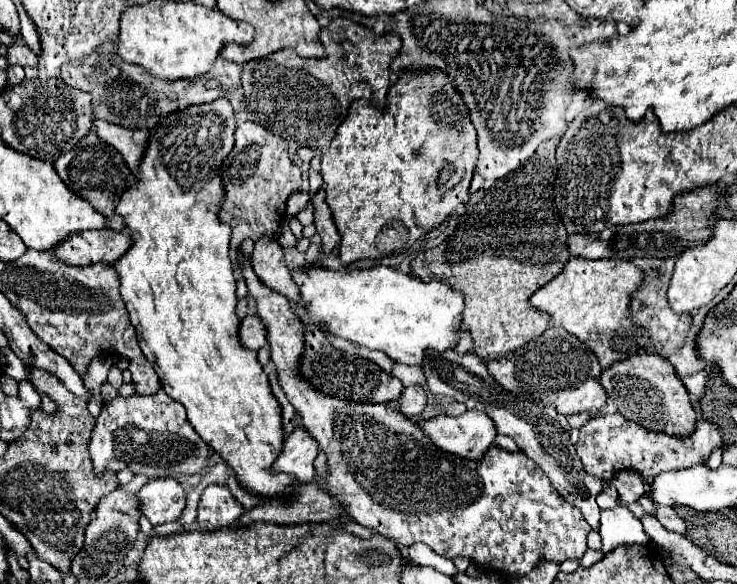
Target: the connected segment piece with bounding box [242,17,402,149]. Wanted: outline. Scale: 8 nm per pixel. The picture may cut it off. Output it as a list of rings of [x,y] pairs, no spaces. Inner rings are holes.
[[[342,17],[332,19],[332,23],[320,31],[320,41],[326,49],[324,59],[302,59],[292,49],[282,49],[264,59],[248,61],[242,71],[242,87],[246,91],[246,103],[250,113],[254,115],[254,121],[266,125],[272,133],[280,135],[290,143],[298,143],[312,149],[320,149],[322,145],[328,147],[338,125],[346,119],[346,113],[354,99],[366,99],[378,109],[386,105],[386,93],[390,87],[390,63],[400,53],[402,46],[401,39],[396,33],[376,35],[370,28]]]

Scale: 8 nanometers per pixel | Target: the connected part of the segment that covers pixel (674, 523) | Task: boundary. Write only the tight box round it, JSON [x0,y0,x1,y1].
[656,505,686,533]

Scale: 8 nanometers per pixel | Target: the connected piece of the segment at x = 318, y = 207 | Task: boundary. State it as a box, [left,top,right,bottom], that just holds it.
[312,189,340,253]

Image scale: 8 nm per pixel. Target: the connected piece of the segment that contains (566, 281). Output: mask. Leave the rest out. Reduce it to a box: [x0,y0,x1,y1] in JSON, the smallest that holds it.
[530,257,650,369]

